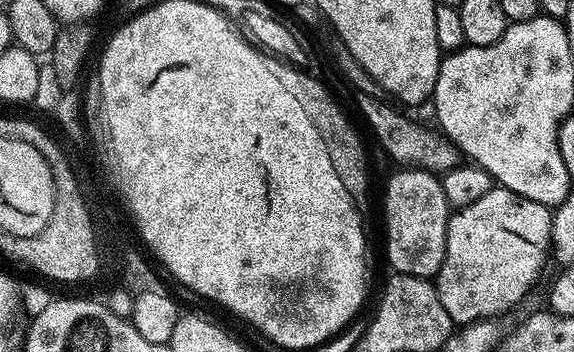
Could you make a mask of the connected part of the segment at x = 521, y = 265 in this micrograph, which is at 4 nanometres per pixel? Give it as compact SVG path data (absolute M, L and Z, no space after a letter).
M497 185L490 192L486 192L486 196L482 196L478 200L474 200L474 204L469 206L461 206L448 219L448 235L446 236L446 252L442 260L442 268L440 273L434 279L434 285L438 296L442 300L442 308L446 308L446 312L451 316L453 323L467 324L469 322L483 322L485 320L495 319L496 314L504 314L511 306L516 306L528 293L532 290L532 285L540 278L540 273L544 270L548 258L550 262L550 247L552 246L552 215L553 211L549 207L538 204L534 200L526 200L522 196L518 196L514 192L510 192L506 187Z

